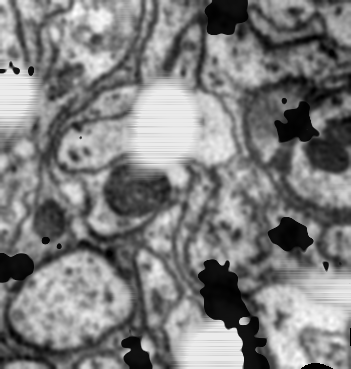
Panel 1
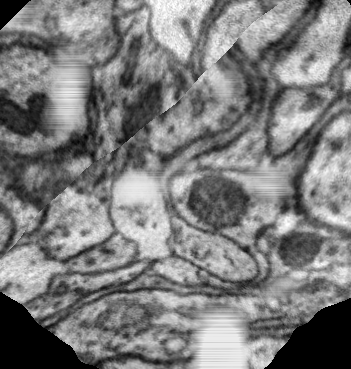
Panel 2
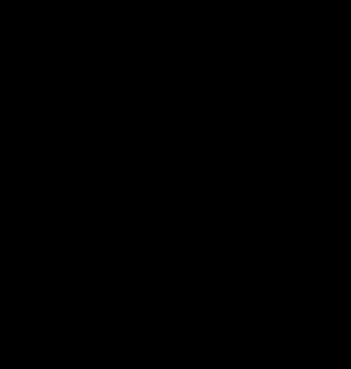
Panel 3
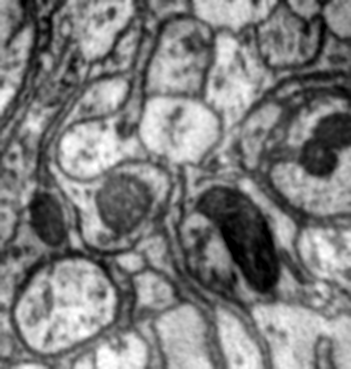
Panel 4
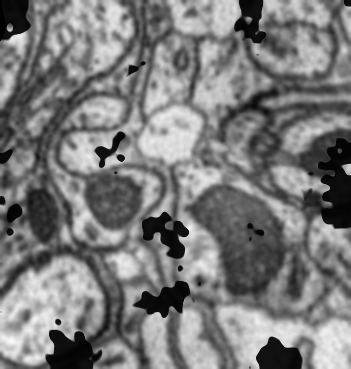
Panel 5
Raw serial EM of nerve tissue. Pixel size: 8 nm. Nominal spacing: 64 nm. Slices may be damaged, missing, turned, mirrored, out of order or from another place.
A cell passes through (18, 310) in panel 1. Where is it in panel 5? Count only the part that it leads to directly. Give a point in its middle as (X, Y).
(39, 318)

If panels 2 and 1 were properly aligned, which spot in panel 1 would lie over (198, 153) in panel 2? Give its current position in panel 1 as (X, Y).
(185, 209)

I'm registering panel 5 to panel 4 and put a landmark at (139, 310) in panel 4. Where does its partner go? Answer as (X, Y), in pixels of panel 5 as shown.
(131, 316)

